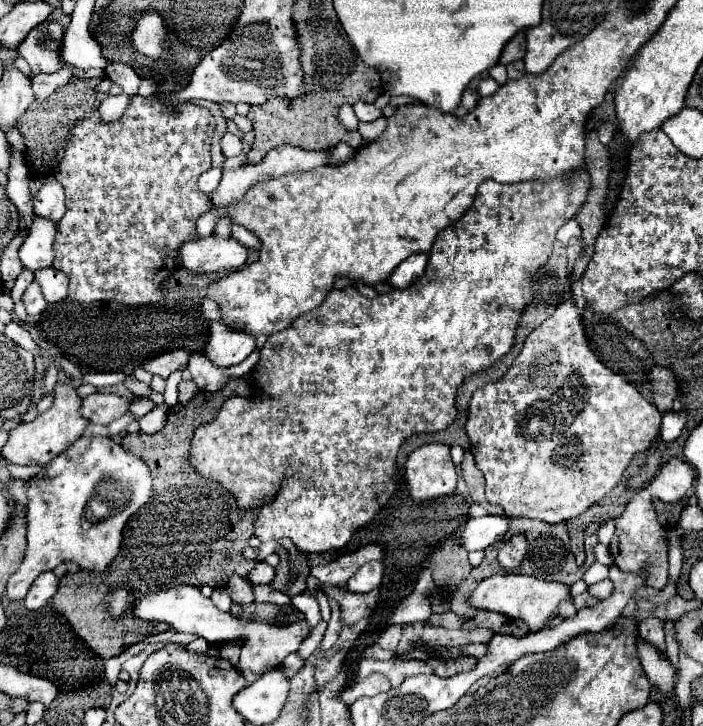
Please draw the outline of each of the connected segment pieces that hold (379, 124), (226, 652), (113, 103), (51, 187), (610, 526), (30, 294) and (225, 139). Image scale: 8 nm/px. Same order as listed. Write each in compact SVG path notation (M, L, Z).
M379 117L371 123L359 123L359 133L367 139L367 141L375 141L387 127L387 119L385 117Z
M229 641L229 643L225 643L223 647L221 647L221 657L223 659L227 659L229 663L237 663L237 659L239 659L239 651L241 651L241 643L237 641Z
M121 93L117 97L107 97L99 105L97 111L99 111L99 115L101 115L101 119L105 123L113 123L113 121L117 121L123 115L123 109L129 105L129 101L131 101L131 95L125 95L125 93Z
M45 181L41 191L35 197L35 213L47 219L59 221L65 213L65 189L59 181Z
M613 521L603 523L601 529L597 531L597 535L599 535L599 543L603 543L605 547L609 547L609 543L611 543L611 539L613 539L613 533L615 533L615 523L613 523Z
M31 283L25 293L23 293L23 303L25 303L25 309L29 315L39 315L43 309L45 309L45 299L43 299L43 293L41 293L41 287L37 283Z
M225 131L225 135L221 137L221 149L223 149L225 157L231 157L231 155L239 155L243 151L243 145L241 145L239 137L235 137L233 133Z

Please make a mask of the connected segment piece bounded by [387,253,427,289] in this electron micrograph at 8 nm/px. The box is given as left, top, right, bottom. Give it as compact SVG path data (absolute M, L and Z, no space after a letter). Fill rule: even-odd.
M419 253L419 255L411 255L407 261L403 261L393 273L391 279L387 283L391 283L397 289L403 289L407 285L411 285L413 281L417 281L423 271L425 271L425 263L427 263L427 253Z

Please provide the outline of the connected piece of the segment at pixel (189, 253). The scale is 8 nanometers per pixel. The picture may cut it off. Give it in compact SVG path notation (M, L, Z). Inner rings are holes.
M197 239L183 243L177 265L195 273L217 273L223 269L239 269L247 259L247 249L233 239Z

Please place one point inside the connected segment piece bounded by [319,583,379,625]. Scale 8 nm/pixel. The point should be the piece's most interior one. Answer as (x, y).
(353, 608)

